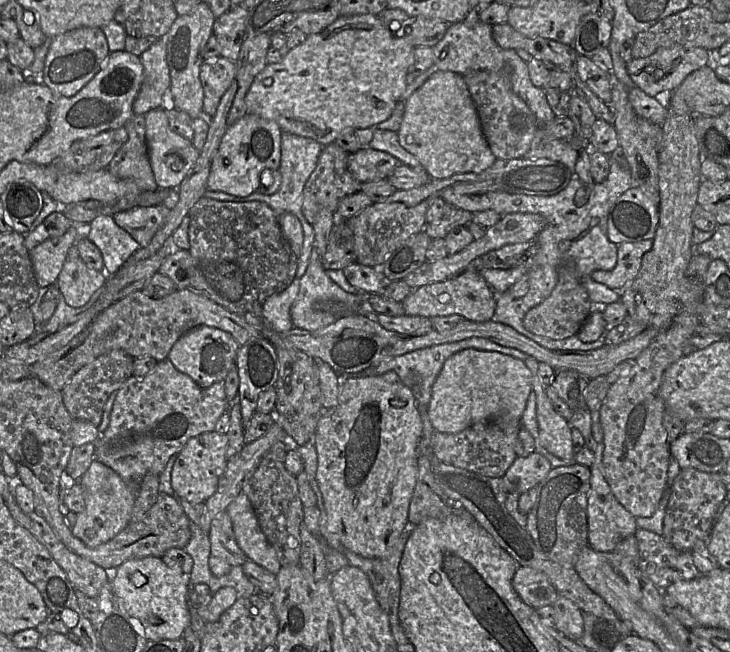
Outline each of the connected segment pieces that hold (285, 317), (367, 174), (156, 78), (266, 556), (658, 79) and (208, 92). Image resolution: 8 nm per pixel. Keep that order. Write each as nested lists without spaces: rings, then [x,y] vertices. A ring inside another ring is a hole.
[[[295,277],[286,289],[270,295],[263,303],[263,317],[274,331],[286,332],[294,327],[290,310],[298,295],[299,286],[300,278]]]
[[[370,147],[349,153],[348,169],[361,183],[387,179],[396,167],[403,165],[394,156]]]
[[[162,37],[139,56],[144,68],[144,78],[133,102],[134,115],[144,116],[149,111],[162,106],[163,96],[170,87],[166,54],[166,40]]]
[[[240,492],[227,506],[236,542],[249,560],[273,574],[281,569],[277,553],[262,532],[248,497]]]
[[[680,45],[662,47],[645,58],[633,58],[626,64],[626,70],[634,84],[647,95],[663,98],[679,87],[692,72],[704,67],[708,62],[708,50],[695,47],[684,48]]]
[[[219,57],[204,61],[200,69],[200,82],[204,92],[203,114],[211,119],[221,98],[230,87],[236,73],[236,62]]]

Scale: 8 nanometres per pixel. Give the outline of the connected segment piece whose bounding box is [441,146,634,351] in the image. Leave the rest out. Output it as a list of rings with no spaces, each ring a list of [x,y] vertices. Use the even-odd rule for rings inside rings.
[[[619,146],[609,155],[609,174],[603,182],[589,184],[574,176],[563,190],[552,196],[531,196],[505,192],[459,195],[451,190],[442,192],[441,197],[444,201],[460,210],[464,209],[472,213],[493,210],[501,216],[518,212],[536,213],[541,214],[547,221],[545,228],[535,238],[539,245],[535,255],[524,263],[509,269],[487,268],[479,272],[496,294],[496,310],[492,317],[493,321],[511,326],[520,334],[550,350],[587,351],[605,345],[606,333],[598,340],[589,343],[582,342],[577,334],[566,339],[554,340],[528,331],[524,327],[523,320],[531,308],[549,297],[557,284],[558,268],[561,265],[572,266],[575,269],[594,305],[592,310],[620,301],[621,291],[614,291],[606,285],[594,281],[591,274],[596,270],[610,271],[617,264],[617,244],[611,242],[607,235],[608,214],[615,200],[634,186],[628,162],[624,155],[620,156],[621,154],[624,153]],[[523,275],[529,277],[529,290],[525,296],[514,298],[510,294],[510,289]]]

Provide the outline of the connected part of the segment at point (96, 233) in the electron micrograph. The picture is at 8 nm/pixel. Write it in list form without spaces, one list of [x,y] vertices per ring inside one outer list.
[[[100,214],[89,223],[73,223],[78,238],[87,237],[101,252],[103,272],[113,275],[141,246],[124,229],[119,227],[112,216]]]

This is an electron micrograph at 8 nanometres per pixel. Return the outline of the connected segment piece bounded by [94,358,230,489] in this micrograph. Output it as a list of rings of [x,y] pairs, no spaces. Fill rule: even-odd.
[[[163,359],[148,374],[142,377],[131,376],[117,390],[109,426],[95,442],[94,459],[113,469],[138,489],[146,474],[159,476],[169,458],[176,456],[191,437],[214,431],[217,420],[228,412],[229,407],[223,381],[202,388],[188,375],[178,371],[170,360]]]

